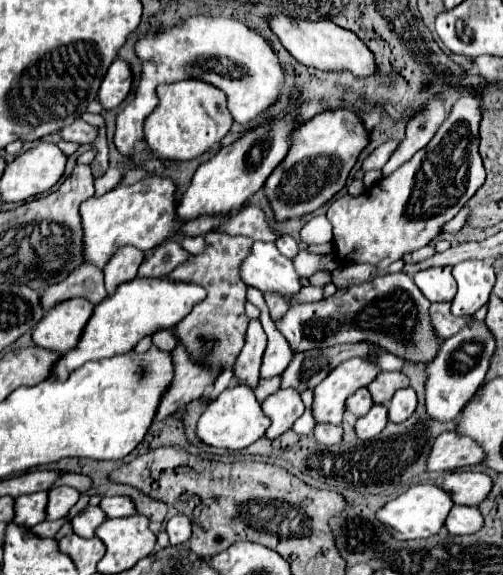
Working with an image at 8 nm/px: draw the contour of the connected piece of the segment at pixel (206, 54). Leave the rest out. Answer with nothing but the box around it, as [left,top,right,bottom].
[115,16,285,154]

